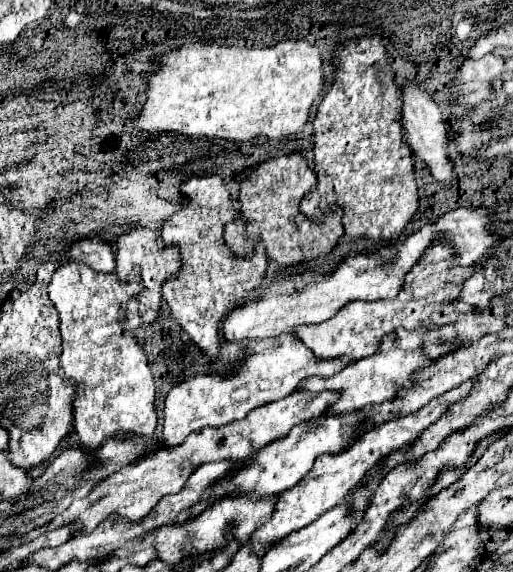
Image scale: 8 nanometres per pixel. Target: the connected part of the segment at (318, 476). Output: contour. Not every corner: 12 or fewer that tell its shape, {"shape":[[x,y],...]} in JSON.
{"shape":[[473,380],[369,428],[277,496],[251,534],[263,552],[335,508],[395,448],[415,440]]}

